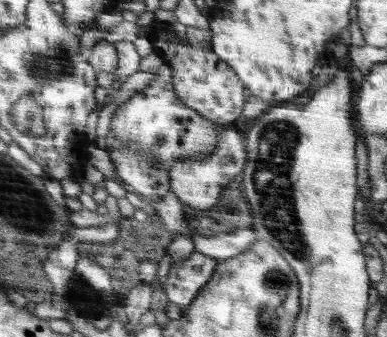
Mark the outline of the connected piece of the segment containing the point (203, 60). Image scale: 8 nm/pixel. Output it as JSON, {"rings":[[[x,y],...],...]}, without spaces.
{"rings":[[[152,16],[145,19],[145,27],[153,33],[151,43],[154,52],[163,60],[170,69],[173,69],[173,83],[176,83],[177,95],[189,107],[196,108],[196,111],[206,119],[211,119],[215,124],[223,127],[233,125],[233,121],[244,111],[245,105],[245,84],[233,71],[232,67],[212,50],[197,51],[181,39],[173,31],[173,28],[165,22],[157,21]]]}

